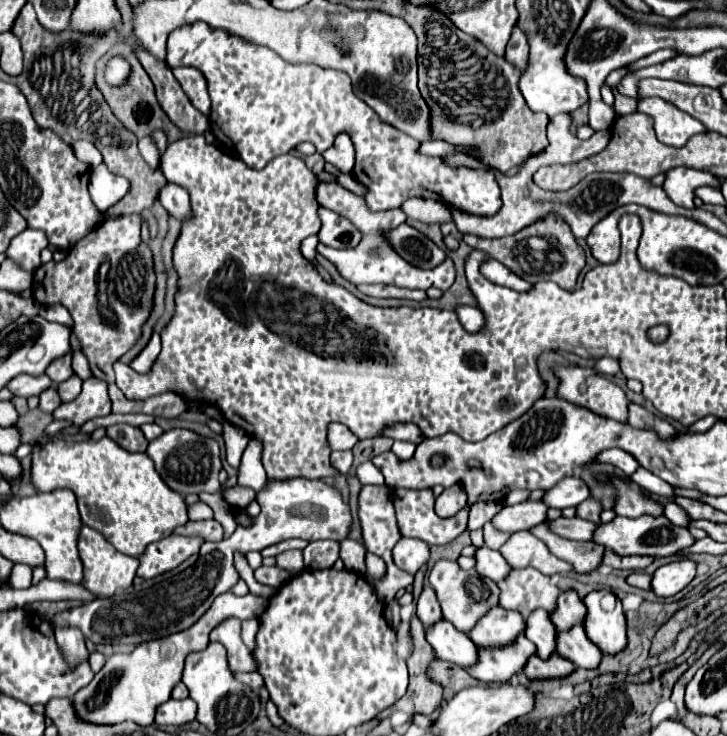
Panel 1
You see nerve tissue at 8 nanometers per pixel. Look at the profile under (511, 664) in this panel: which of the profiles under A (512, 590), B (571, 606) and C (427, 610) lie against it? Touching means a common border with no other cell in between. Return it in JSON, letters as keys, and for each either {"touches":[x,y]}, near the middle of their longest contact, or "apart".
{"A":"apart","B":"apart","C":"apart"}

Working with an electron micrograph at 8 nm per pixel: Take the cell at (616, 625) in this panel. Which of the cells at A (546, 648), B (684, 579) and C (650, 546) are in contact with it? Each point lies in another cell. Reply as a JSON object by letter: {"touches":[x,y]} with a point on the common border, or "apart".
{"A":"apart","B":"apart","C":"apart"}

